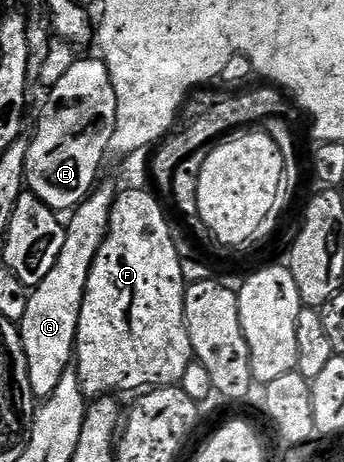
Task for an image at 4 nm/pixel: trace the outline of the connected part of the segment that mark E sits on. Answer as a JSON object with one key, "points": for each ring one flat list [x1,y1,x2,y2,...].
{"points":[[78,57,47,95,38,128,29,140,25,186,53,211,70,213,99,182,98,170,116,129,116,89,112,89,112,77,101,58]]}

